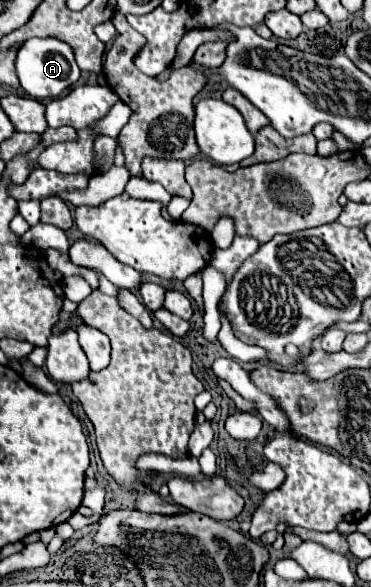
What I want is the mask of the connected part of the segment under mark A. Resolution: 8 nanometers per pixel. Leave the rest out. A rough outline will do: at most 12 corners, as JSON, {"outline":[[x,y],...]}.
{"outline":[[35,37],[17,51],[17,77],[35,99],[79,81],[71,45]]}

